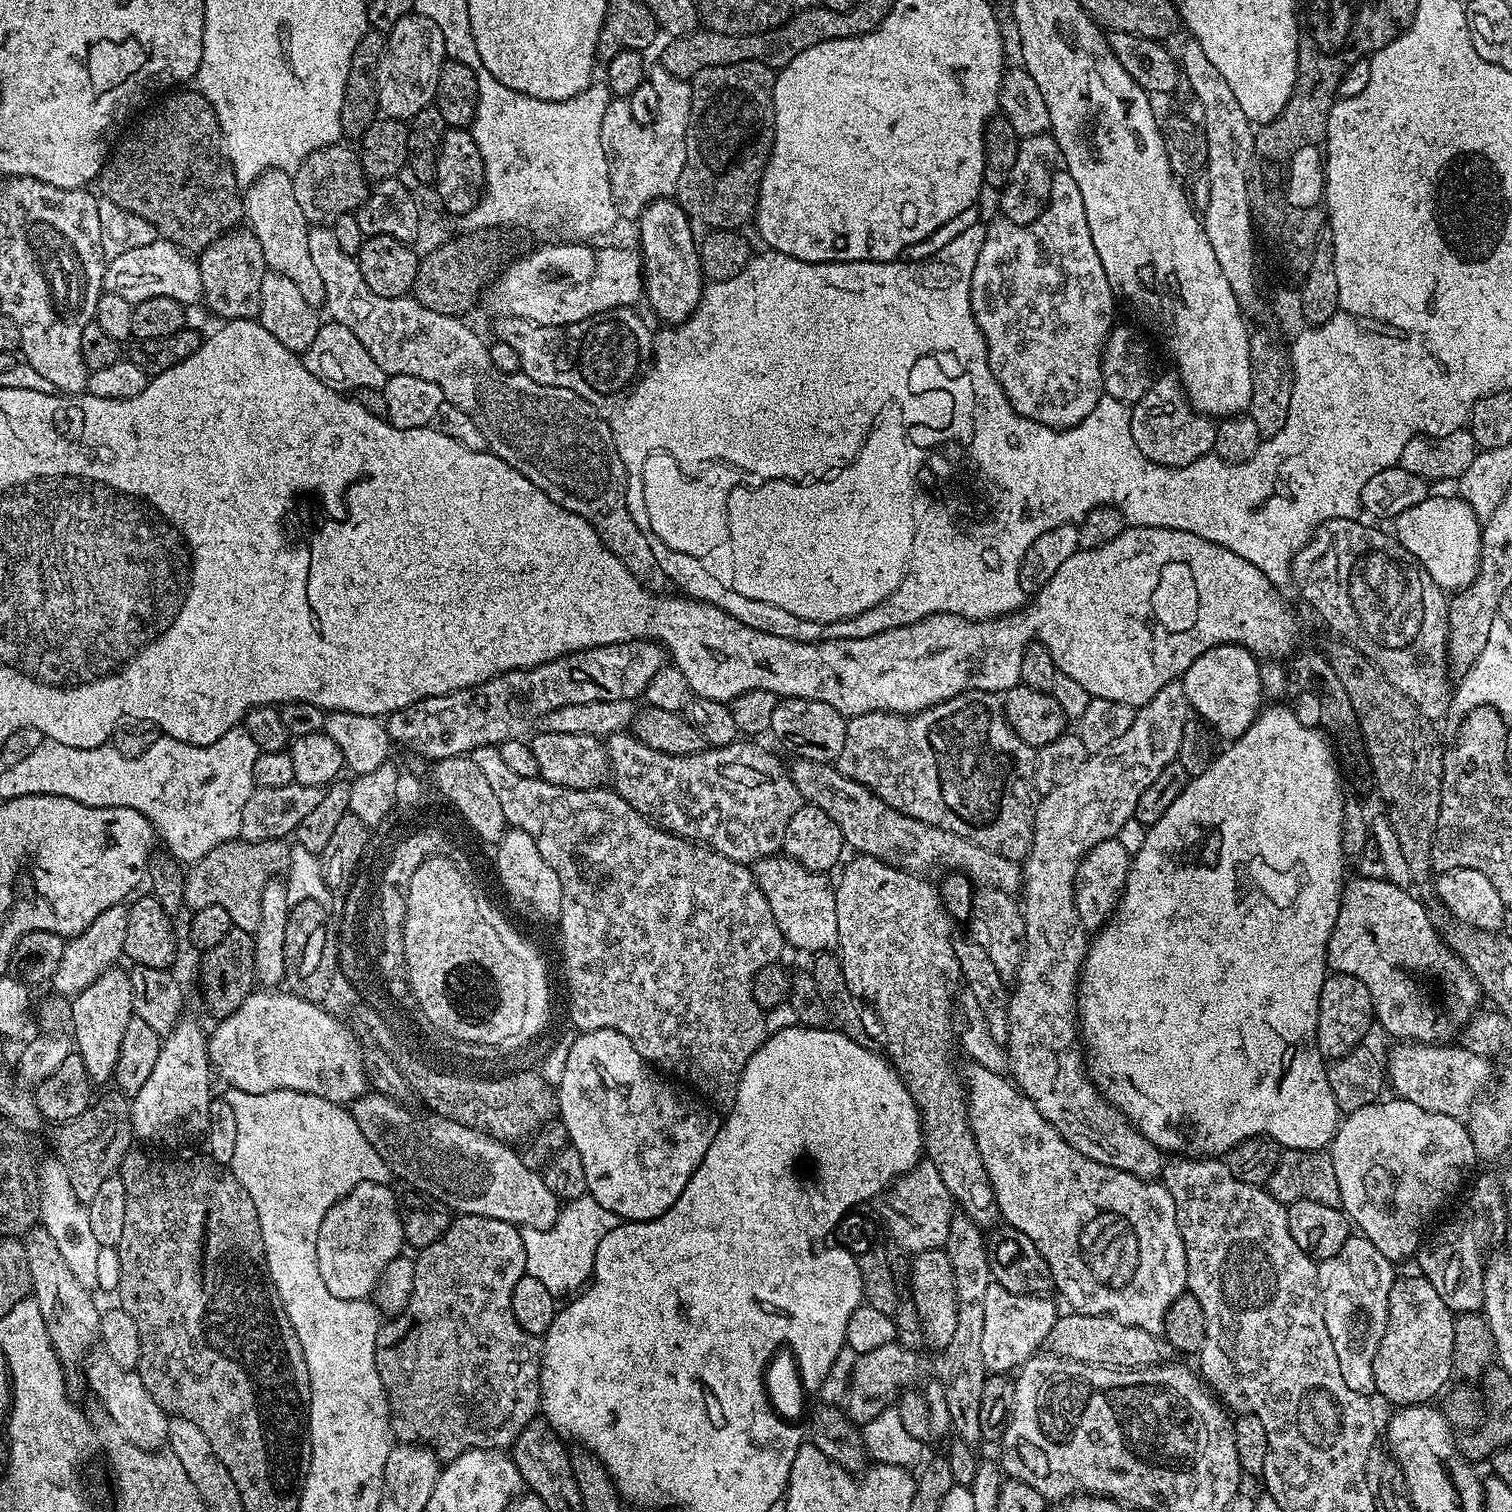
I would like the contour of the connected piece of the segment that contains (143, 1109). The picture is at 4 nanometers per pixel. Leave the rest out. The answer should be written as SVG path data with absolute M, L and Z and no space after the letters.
M182 1018L174 1026L174 1030L169 1036L163 1037L160 1045L160 1053L158 1054L158 1062L154 1062L154 1070L150 1074L150 1078L146 1078L146 1086L142 1086L142 1090L138 1090L135 1096L131 1097L130 1103L132 1106L132 1130L137 1141L145 1140L148 1144L188 1144L191 1140L196 1140L205 1135L208 1131L208 1123L210 1122L210 1102L214 1099L214 1092L212 1092L212 1076L214 1080L214 1069L208 1060L208 1036L206 1035L206 1028L199 1024L196 1020L188 1020L189 1018Z

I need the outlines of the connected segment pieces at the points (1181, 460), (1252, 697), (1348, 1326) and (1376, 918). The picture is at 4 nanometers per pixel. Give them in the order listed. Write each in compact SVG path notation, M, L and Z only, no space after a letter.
M1175 374L1157 375L1142 398L1131 405L1130 411L1130 434L1134 434L1134 446L1138 446L1138 450L1150 458L1150 462L1177 468L1213 451L1216 432L1213 417L1204 415L1192 405L1184 395L1180 377Z
M1215 644L1206 654L1194 658L1183 674L1188 707L1203 720L1217 737L1231 742L1240 737L1256 721L1262 711L1260 696L1265 695L1260 681L1260 664L1247 648L1237 644Z
M1362 1234L1349 1235L1347 1242L1330 1258L1319 1261L1316 1269L1316 1282L1320 1293L1320 1306L1324 1309L1326 1330L1330 1334L1330 1342L1334 1342L1334 1354L1338 1354L1338 1370L1342 1370L1342 1382L1350 1386L1350 1390L1372 1394L1376 1392L1374 1382L1374 1354L1382 1342L1382 1334L1388 1321L1388 1299L1392 1283L1398 1278L1393 1261L1387 1260Z
M1360 876L1357 880L1349 879L1343 885L1340 894L1338 918L1334 922L1334 930L1330 934L1330 942L1328 943L1328 967L1332 972L1350 974L1354 978L1358 978L1358 982L1362 982L1362 986L1366 986L1366 990L1370 990L1375 1023L1379 1027L1381 1024L1393 1036L1391 1038L1393 1041L1447 1045L1449 1042L1457 1039L1460 1028L1467 1022L1472 1012L1481 1007L1482 1002L1480 1000L1482 1001L1482 993L1480 984L1472 977L1472 971L1468 969L1467 964L1445 944L1444 939L1436 931L1436 928L1430 926L1430 918L1426 918L1426 910L1424 909L1423 903L1409 889L1400 888L1396 884L1391 884L1386 878L1379 879L1371 880L1368 876Z

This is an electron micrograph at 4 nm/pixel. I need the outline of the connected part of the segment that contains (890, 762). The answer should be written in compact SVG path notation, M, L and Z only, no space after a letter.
M963 692L954 698L944 700L940 704L930 706L921 712L905 714L902 712L871 712L861 716L853 716L846 726L846 746L842 746L842 754L834 761L835 767L846 778L866 786L878 798L890 805L894 810L906 814L910 818L918 818L930 826L938 826L942 830L950 830L962 838L970 838L970 842L978 842L978 846L986 846L986 850L994 850L994 854L1002 854L1002 858L1010 858L1022 862L1028 857L1028 851L1032 845L1032 818L1034 815L1034 766L1036 765L1036 749L1031 748L1010 726L1010 722L1004 713L1004 702L1001 693Z

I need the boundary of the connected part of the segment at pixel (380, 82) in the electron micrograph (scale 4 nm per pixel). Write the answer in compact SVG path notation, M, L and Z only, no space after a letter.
M415 10L398 18L386 33L384 53L376 66L376 102L379 111L390 120L411 120L418 110L435 101L438 74L446 62L442 30L430 18Z

